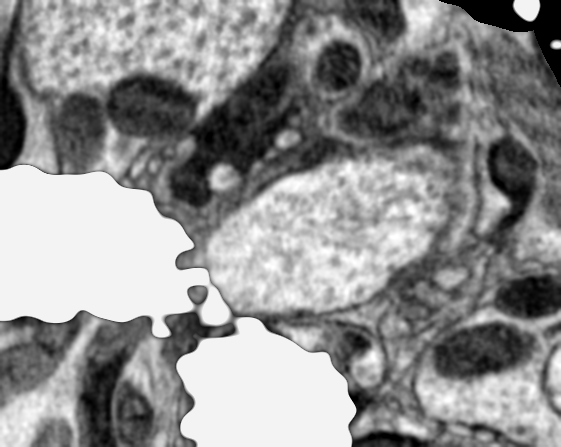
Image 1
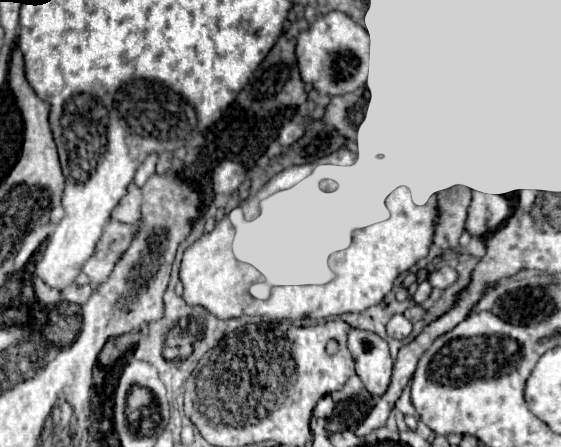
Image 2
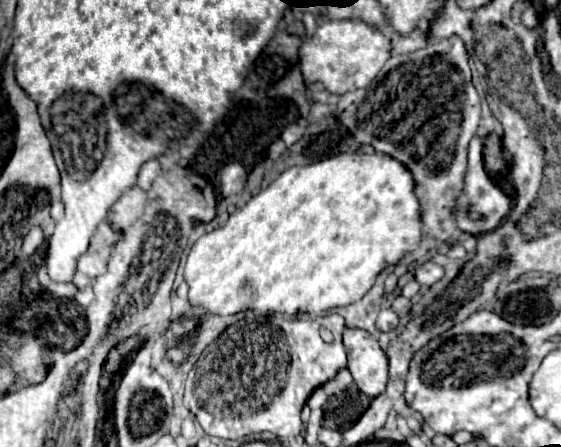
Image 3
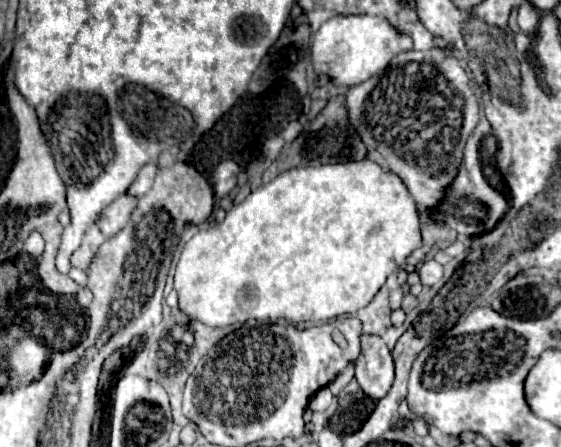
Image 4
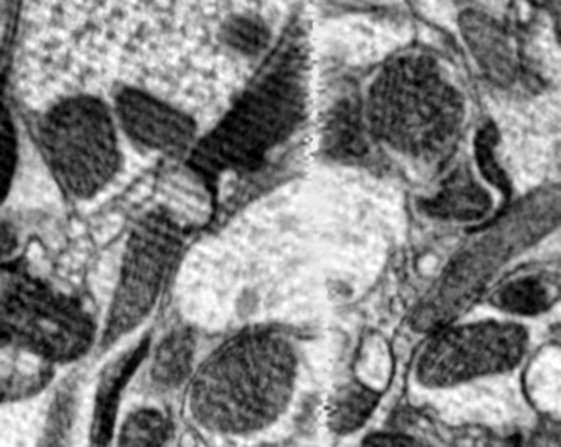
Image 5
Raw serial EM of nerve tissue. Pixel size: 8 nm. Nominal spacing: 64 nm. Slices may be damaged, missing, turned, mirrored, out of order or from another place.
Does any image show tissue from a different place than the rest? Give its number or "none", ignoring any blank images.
none

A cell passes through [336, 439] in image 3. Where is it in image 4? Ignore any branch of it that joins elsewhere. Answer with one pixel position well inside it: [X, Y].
[330, 444]

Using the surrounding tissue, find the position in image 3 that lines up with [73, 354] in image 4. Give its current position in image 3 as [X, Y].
[77, 356]

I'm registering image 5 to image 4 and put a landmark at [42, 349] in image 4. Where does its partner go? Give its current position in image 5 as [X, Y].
[42, 355]

